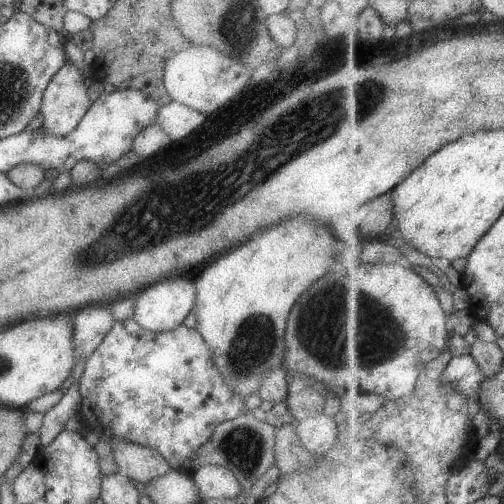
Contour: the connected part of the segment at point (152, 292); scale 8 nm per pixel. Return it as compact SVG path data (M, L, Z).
M176 274L167 280L150 285L142 293L138 294L134 303L133 320L144 330L150 332L172 331L183 325L184 319L192 312L196 303L195 280Z

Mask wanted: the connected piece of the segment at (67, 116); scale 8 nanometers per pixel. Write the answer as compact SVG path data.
M67 61L56 75L50 80L50 84L42 94L42 104L40 104L41 117L43 119L41 128L52 134L52 136L66 136L76 126L80 124L80 120L84 118L84 114L91 109L92 102L88 98L88 88L84 84L84 76L80 68L73 63Z

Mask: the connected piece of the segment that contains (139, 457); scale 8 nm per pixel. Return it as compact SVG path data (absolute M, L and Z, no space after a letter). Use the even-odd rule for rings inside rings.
M110 441L112 456L120 468L120 474L128 476L132 481L146 484L158 476L173 470L170 464L154 448L140 446L134 442Z

